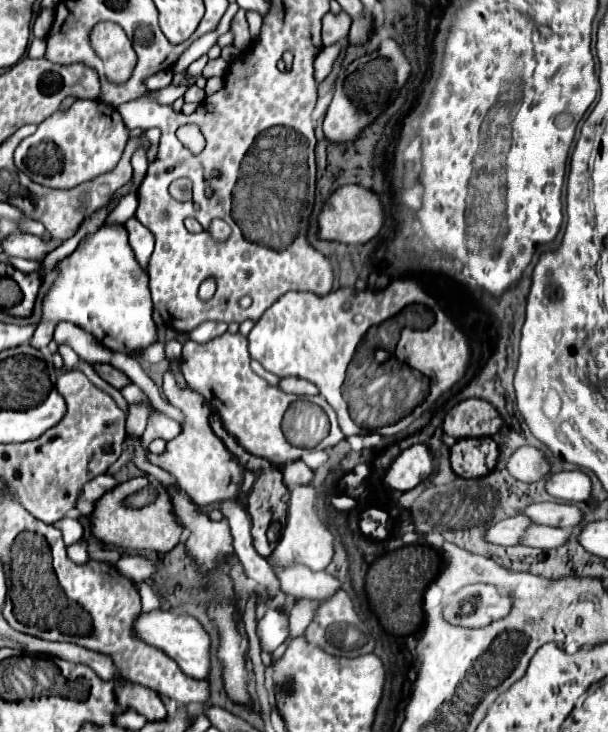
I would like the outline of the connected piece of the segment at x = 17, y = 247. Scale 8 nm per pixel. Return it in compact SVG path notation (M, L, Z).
M15 234L13 238L5 240L5 254L25 258L25 260L43 262L45 256L62 243L62 241L55 238L51 238L49 242L43 242L41 238L37 238L33 234Z

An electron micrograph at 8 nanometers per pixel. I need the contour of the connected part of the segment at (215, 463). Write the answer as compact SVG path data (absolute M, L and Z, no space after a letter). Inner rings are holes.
M168 370L163 378L163 392L175 408L183 410L187 422L183 424L183 432L167 442L167 450L163 456L149 454L149 462L165 468L171 476L177 478L181 490L185 490L195 504L213 504L223 502L225 498L237 498L241 492L243 470L231 452L225 448L223 440L217 438L209 426L209 406L203 396L193 388L181 388L175 380L175 374Z

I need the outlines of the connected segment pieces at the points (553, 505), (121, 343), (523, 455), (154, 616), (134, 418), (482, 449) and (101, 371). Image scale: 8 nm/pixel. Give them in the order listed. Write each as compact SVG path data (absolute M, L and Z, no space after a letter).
M541 502L541 504L529 504L523 510L535 524L545 526L557 526L557 528L575 528L583 522L583 512L575 504L563 504L563 502Z
M113 224L113 226L101 226L87 242L79 244L77 250L67 256L65 260L61 260L59 264L61 268L61 276L53 282L51 290L45 294L43 300L43 318L31 338L31 346L37 350L47 348L47 344L53 338L53 328L57 322L61 320L69 320L81 328L85 328L87 332L91 332L103 346L107 346L113 352L121 352L127 356L139 354L145 348L149 348L151 344L157 342L157 326L151 318L151 296L149 296L149 278L147 274L141 270L141 266L137 264L131 246L127 244L127 230L121 224Z
M521 446L507 464L511 476L521 482L539 482L551 474L551 464L547 456L533 446Z
M155 610L155 612L149 612L149 614L141 614L137 618L137 628L135 630L137 630L141 640L153 644L155 648L159 648L167 656L171 656L187 676L201 678L201 680L209 678L209 670L211 670L209 644L211 644L211 638L205 632L205 628L197 622L197 618L187 616L187 614L177 616L173 610L169 610L169 612Z
M131 404L129 406L129 414L127 414L127 436L143 436L145 428L147 428L147 420L151 416L153 406L151 404Z
M461 438L451 446L451 466L461 478L487 476L499 458L499 446L493 438Z
M93 364L93 368L95 368L95 372L97 372L105 382L109 382L109 384L115 386L115 388L123 388L125 384L129 384L129 382L127 382L127 376L125 376L121 370L113 368L111 364Z

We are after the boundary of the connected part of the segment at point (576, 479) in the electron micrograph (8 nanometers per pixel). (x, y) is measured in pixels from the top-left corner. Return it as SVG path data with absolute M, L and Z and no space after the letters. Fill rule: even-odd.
M559 472L547 478L547 492L563 502L585 502L591 498L591 480L585 472Z

